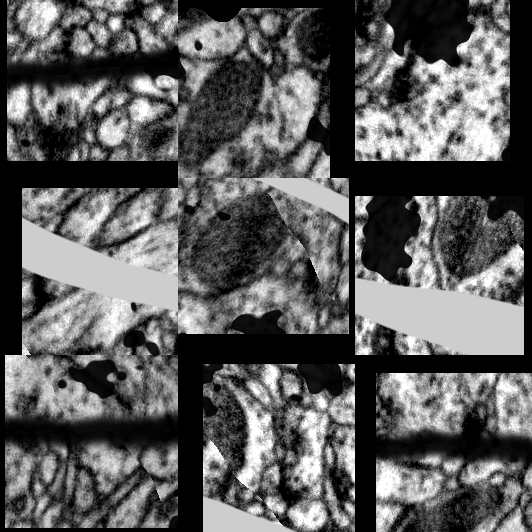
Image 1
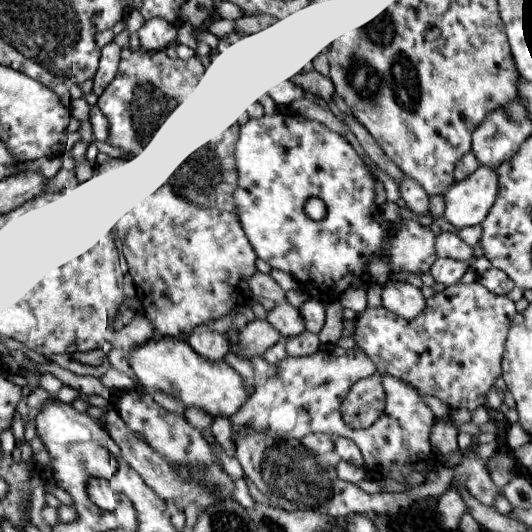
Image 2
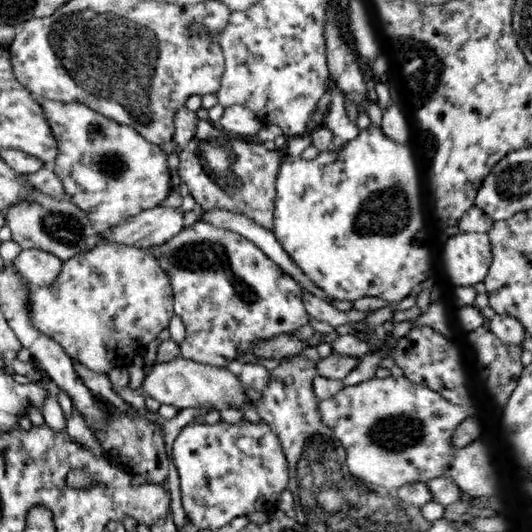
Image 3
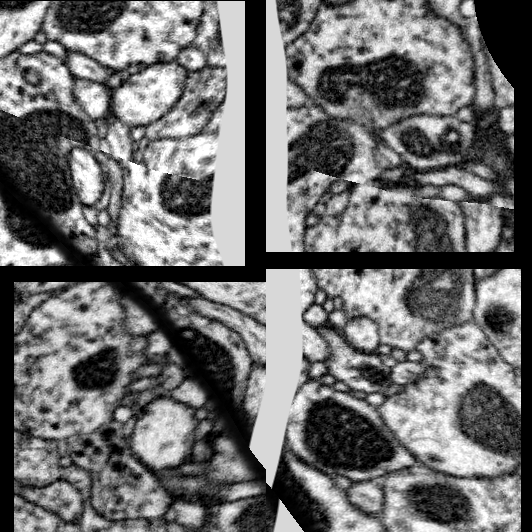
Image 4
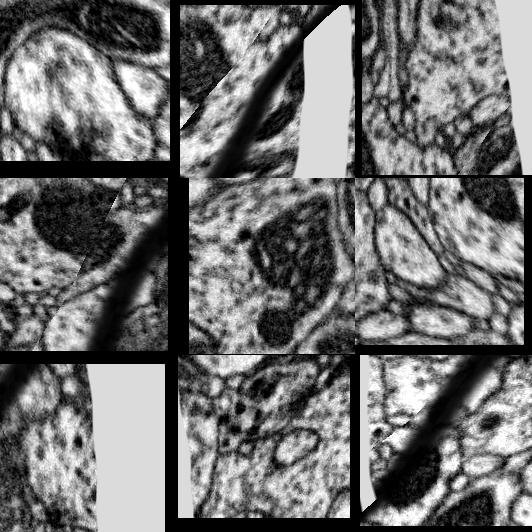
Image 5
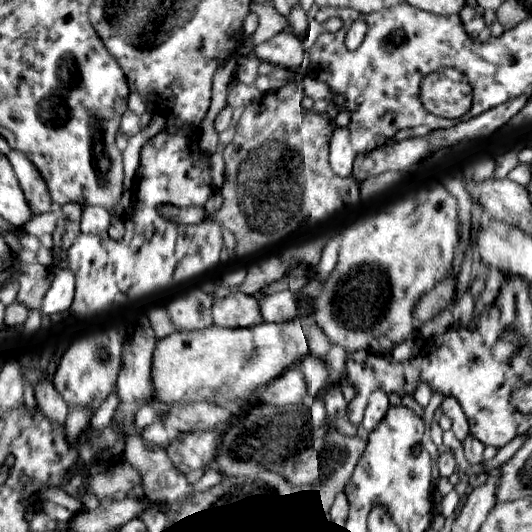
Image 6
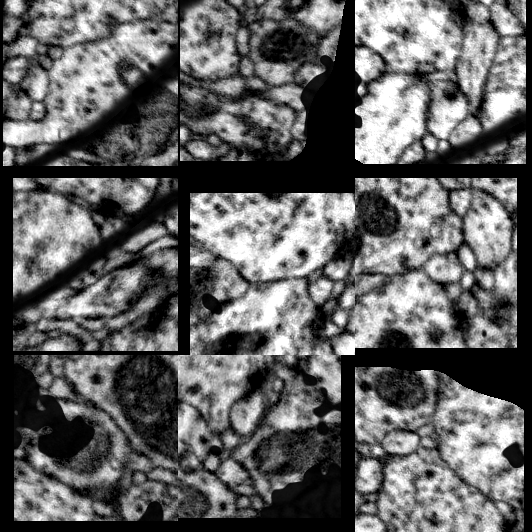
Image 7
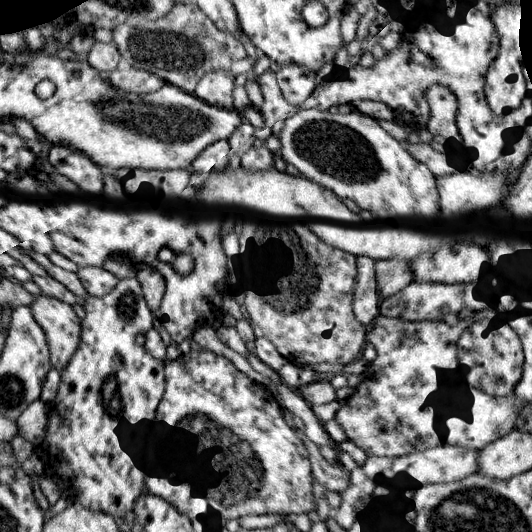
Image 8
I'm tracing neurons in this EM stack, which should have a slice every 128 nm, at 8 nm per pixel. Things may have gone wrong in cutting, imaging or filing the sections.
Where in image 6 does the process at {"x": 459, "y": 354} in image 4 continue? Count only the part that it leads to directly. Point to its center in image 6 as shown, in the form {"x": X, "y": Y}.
{"x": 381, "y": 85}

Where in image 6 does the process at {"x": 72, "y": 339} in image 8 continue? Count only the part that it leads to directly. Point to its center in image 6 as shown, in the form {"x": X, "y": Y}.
{"x": 34, "y": 185}

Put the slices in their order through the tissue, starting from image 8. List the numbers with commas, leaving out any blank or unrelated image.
8, 6, 1, 2, 7, 3, 5, 4

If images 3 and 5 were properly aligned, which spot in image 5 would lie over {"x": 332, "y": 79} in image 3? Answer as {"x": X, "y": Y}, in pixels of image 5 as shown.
{"x": 411, "y": 64}

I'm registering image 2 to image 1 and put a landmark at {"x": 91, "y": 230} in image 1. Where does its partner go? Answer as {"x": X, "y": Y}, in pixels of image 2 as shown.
{"x": 22, "y": 122}

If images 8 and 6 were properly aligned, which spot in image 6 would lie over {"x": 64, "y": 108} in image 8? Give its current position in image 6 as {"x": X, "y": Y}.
{"x": 133, "y": 409}

